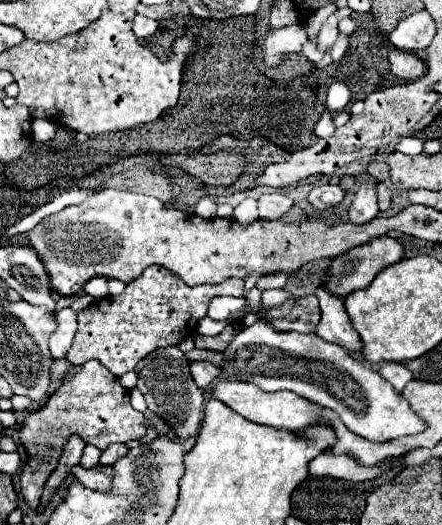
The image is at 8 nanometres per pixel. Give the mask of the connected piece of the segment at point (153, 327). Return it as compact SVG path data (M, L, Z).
M150 267L136 281L130 281L120 295L100 299L78 313L78 331L66 359L76 367L90 359L98 359L112 375L120 377L132 371L150 351L176 346L184 337L190 337L196 331L198 321L206 317L212 297L242 297L242 291L242 279L228 279L222 285L188 287L178 275L166 273L166 269Z

